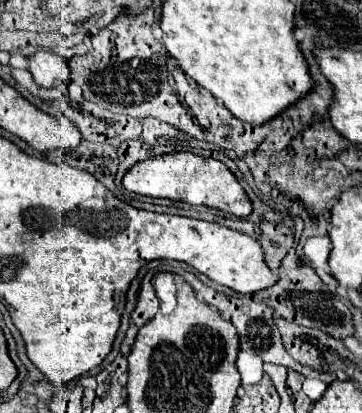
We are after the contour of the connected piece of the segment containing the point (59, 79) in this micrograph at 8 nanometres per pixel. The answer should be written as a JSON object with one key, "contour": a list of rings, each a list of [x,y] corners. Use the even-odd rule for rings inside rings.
{"contour":[[[36,51],[28,57],[28,71],[40,87],[58,87],[70,81],[68,61],[52,51]]]}

